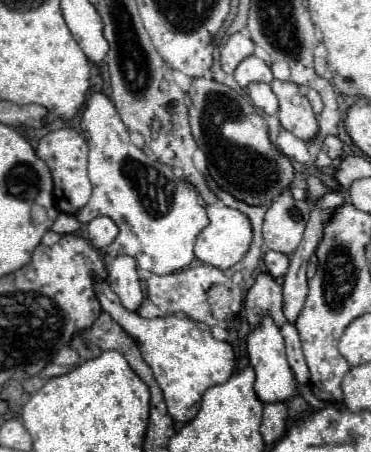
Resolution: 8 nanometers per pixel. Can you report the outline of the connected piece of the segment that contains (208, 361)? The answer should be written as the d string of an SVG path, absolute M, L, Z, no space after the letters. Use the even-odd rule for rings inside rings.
M97 282L97 298L103 310L137 342L143 360L153 370L157 384L163 390L165 404L173 420L187 424L197 414L201 406L201 396L207 388L215 384L223 384L229 380L235 368L235 354L227 342L217 342L207 330L203 330L197 322L187 316L161 316L161 318L141 318L137 312L129 312L123 308L117 294L107 286L107 282Z

